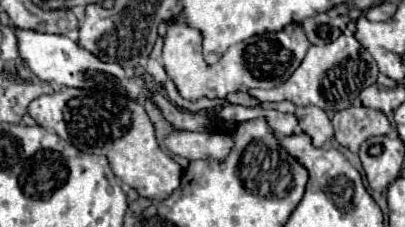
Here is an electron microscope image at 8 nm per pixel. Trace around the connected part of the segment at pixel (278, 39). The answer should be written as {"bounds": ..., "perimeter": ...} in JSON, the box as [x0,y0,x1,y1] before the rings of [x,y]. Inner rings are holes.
{"bounds":[163,18,311,100],"perimeter":[[[177,18],[175,22],[167,24],[167,36],[163,46],[163,66],[169,74],[169,78],[175,82],[179,94],[187,100],[199,100],[203,96],[207,98],[225,98],[231,92],[243,92],[249,88],[275,88],[283,84],[295,68],[301,64],[307,48],[311,42],[307,40],[301,24],[289,24],[279,32],[267,32],[259,34],[245,42],[239,42],[231,46],[215,64],[207,64],[201,54],[201,42],[203,36],[197,28],[189,26],[183,18]]]}

